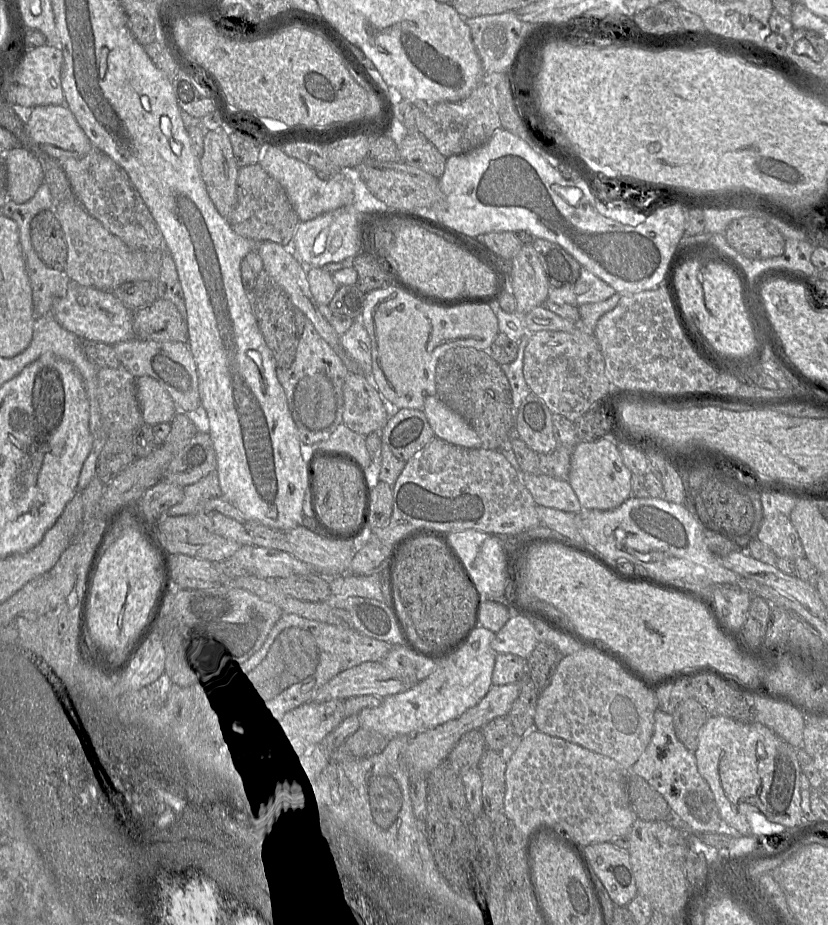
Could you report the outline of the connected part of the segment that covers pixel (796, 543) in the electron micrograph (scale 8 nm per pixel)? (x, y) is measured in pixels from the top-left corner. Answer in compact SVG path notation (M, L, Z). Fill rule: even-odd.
M789 516L764 517L756 538L767 545L778 558L796 560L805 557L801 541Z

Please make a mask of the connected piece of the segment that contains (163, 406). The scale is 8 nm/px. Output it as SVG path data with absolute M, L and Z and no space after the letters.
M140 376L136 379L136 396L144 423L155 425L171 422L177 413L170 394L150 376Z

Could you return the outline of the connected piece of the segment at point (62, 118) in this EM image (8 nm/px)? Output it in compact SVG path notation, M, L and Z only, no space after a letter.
M65 103L62 105L36 106L31 112L28 112L28 120L23 123L24 133L27 135L30 144L34 144L60 163L68 158L82 158L93 147Z

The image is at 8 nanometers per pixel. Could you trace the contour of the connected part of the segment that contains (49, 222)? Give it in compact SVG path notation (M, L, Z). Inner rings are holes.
M53 210L40 212L32 219L31 242L46 266L64 271L67 261L67 244Z

